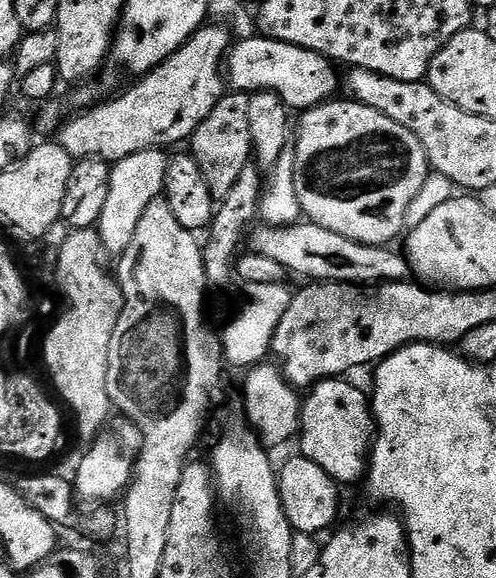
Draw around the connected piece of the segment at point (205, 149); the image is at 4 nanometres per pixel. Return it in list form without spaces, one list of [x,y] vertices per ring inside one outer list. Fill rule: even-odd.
[[[233,90],[227,91],[222,96],[220,102],[216,102],[212,114],[208,114],[208,118],[204,118],[204,122],[200,122],[200,126],[195,130],[192,137],[192,145],[194,144],[192,154],[198,160],[200,170],[203,171],[204,180],[208,184],[208,190],[211,191],[215,201],[218,202],[228,198],[228,194],[232,193],[232,186],[236,186],[242,171],[252,163],[254,143],[252,142],[252,130],[248,122],[249,101],[250,96],[247,93]]]

